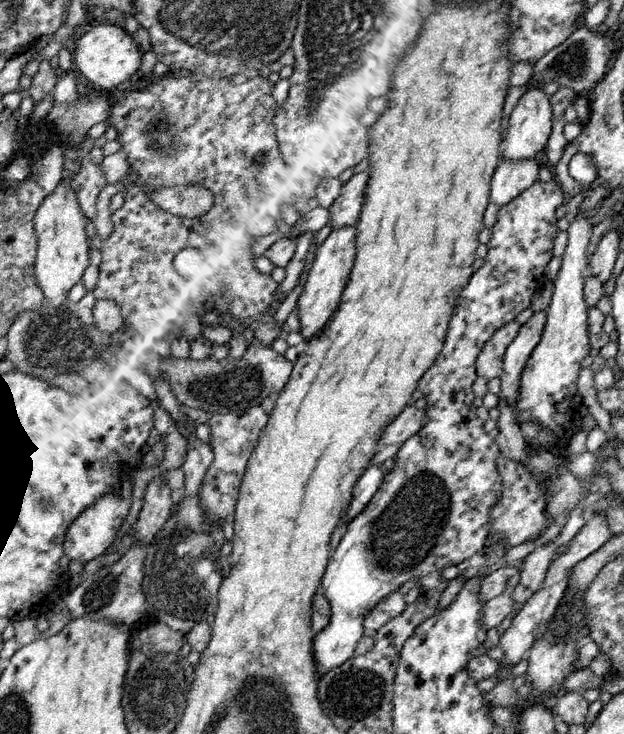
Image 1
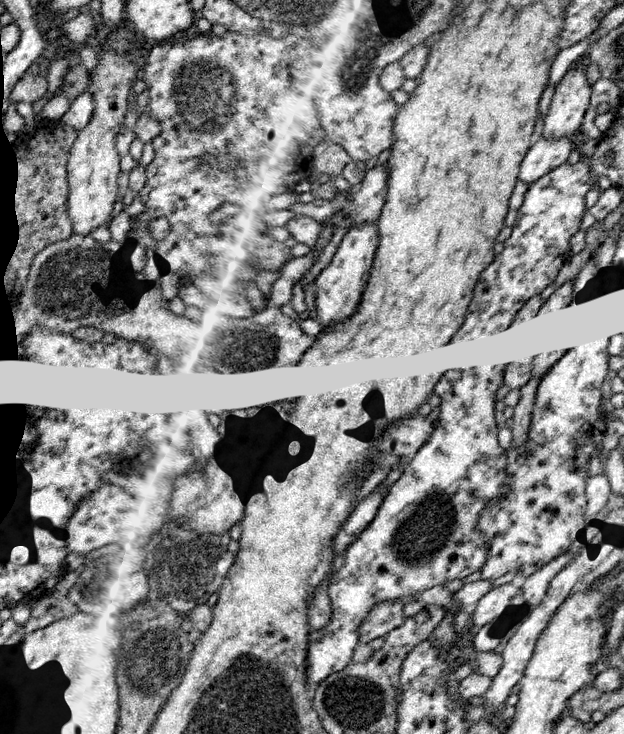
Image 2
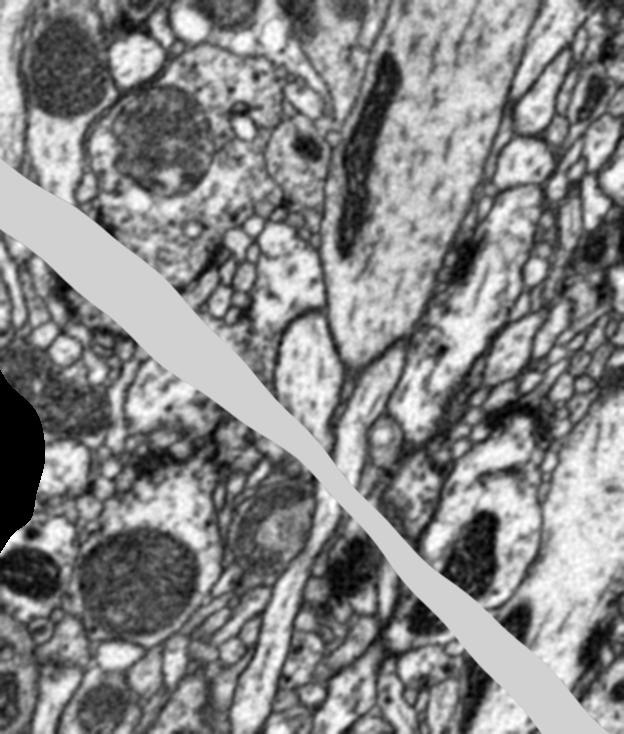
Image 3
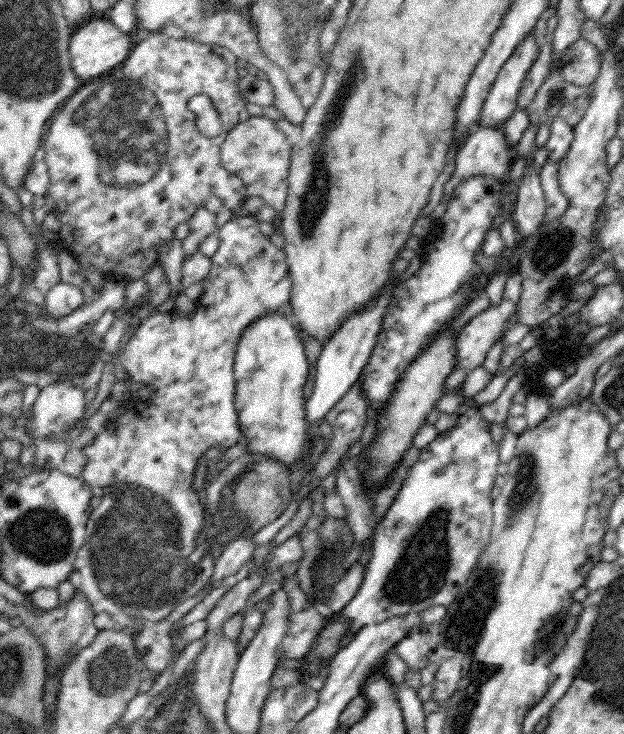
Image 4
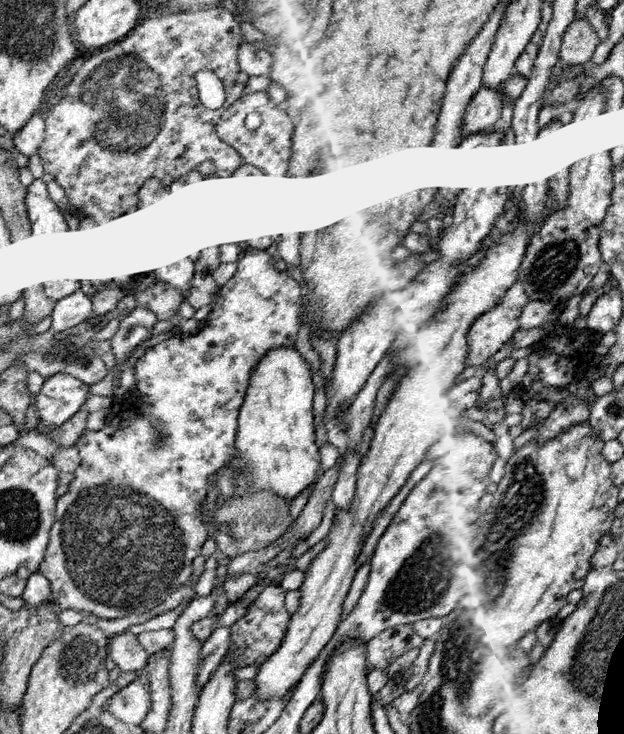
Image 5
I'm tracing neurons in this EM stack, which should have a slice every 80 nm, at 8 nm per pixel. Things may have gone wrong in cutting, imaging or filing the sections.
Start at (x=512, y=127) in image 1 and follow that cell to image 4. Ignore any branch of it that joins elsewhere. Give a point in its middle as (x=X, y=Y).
(x=501, y=103)

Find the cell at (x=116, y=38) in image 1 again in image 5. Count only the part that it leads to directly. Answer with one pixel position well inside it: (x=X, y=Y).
(x=110, y=15)

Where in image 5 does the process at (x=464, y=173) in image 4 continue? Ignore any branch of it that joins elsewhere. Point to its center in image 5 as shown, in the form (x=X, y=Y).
(x=483, y=113)

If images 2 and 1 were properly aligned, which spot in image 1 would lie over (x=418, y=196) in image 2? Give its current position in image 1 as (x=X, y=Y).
(x=389, y=210)

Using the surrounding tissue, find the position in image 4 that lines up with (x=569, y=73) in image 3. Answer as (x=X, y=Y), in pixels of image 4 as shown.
(x=527, y=74)

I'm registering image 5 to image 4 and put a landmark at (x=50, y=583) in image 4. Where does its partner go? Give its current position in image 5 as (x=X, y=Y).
(x=21, y=568)

